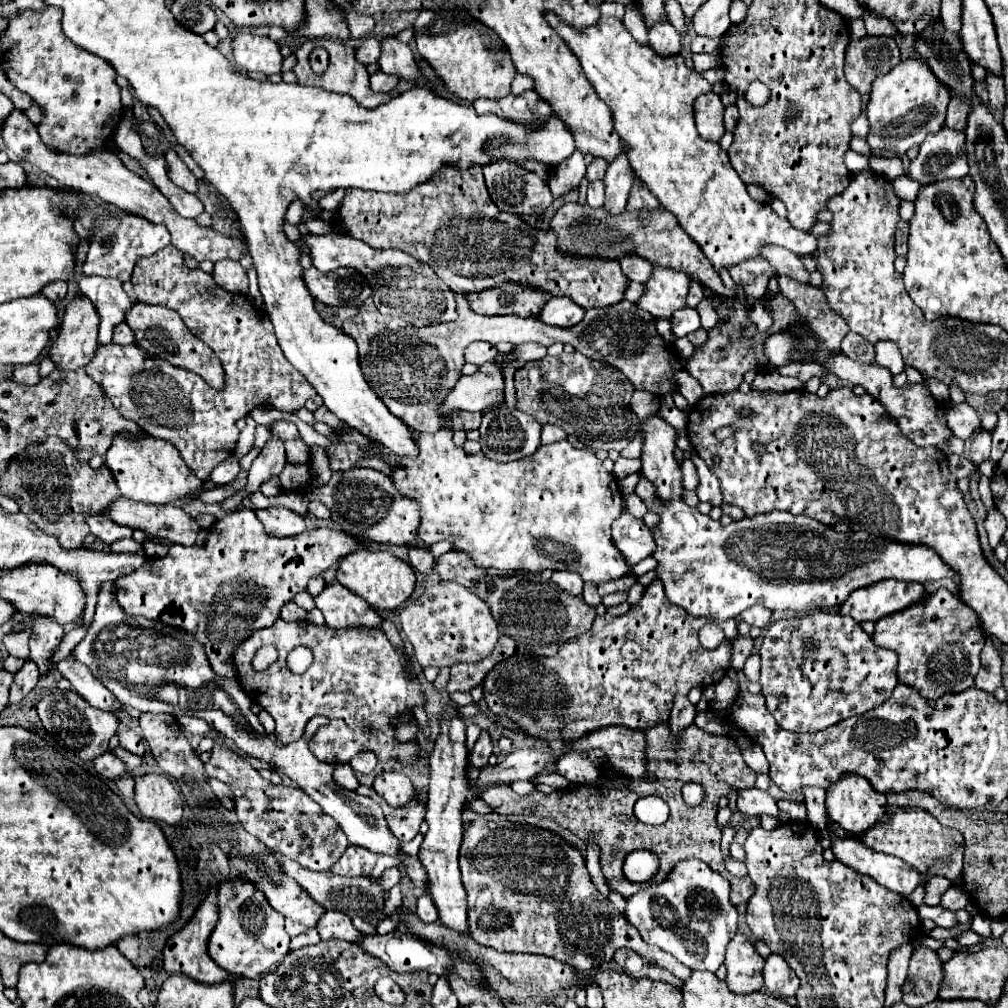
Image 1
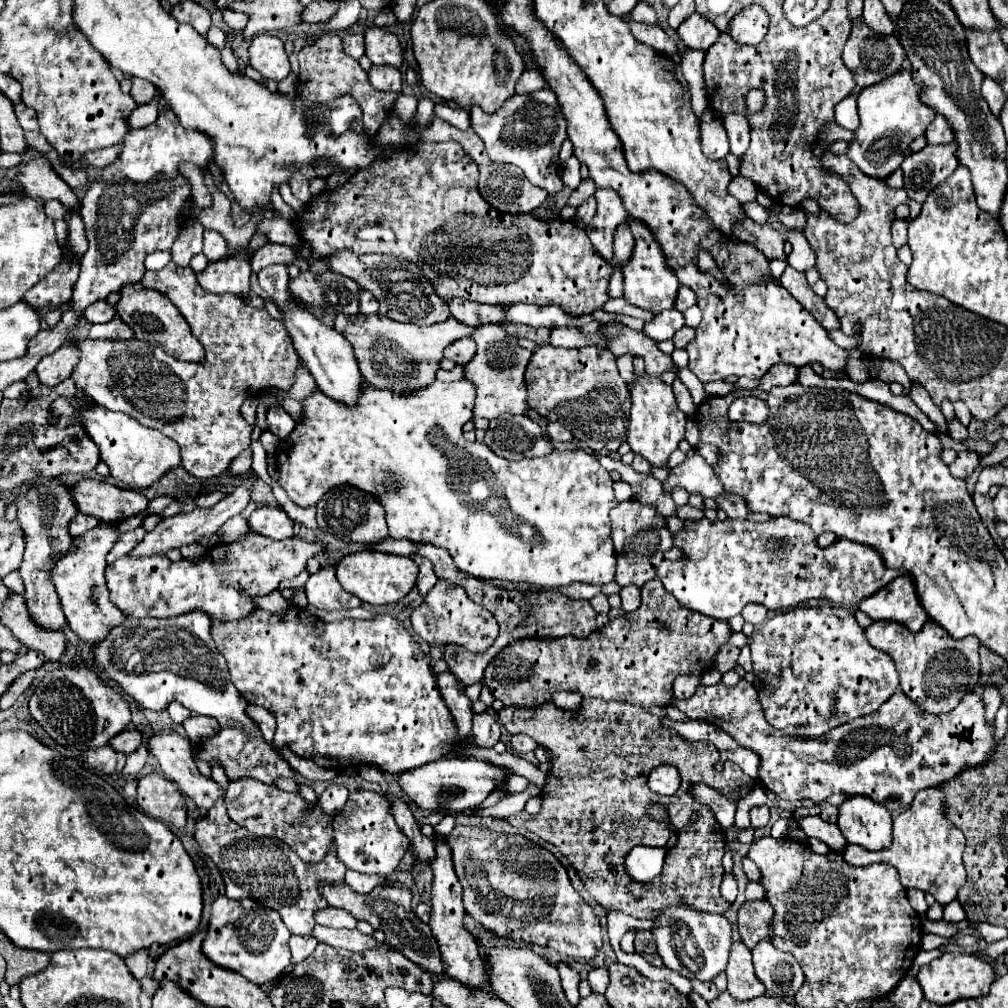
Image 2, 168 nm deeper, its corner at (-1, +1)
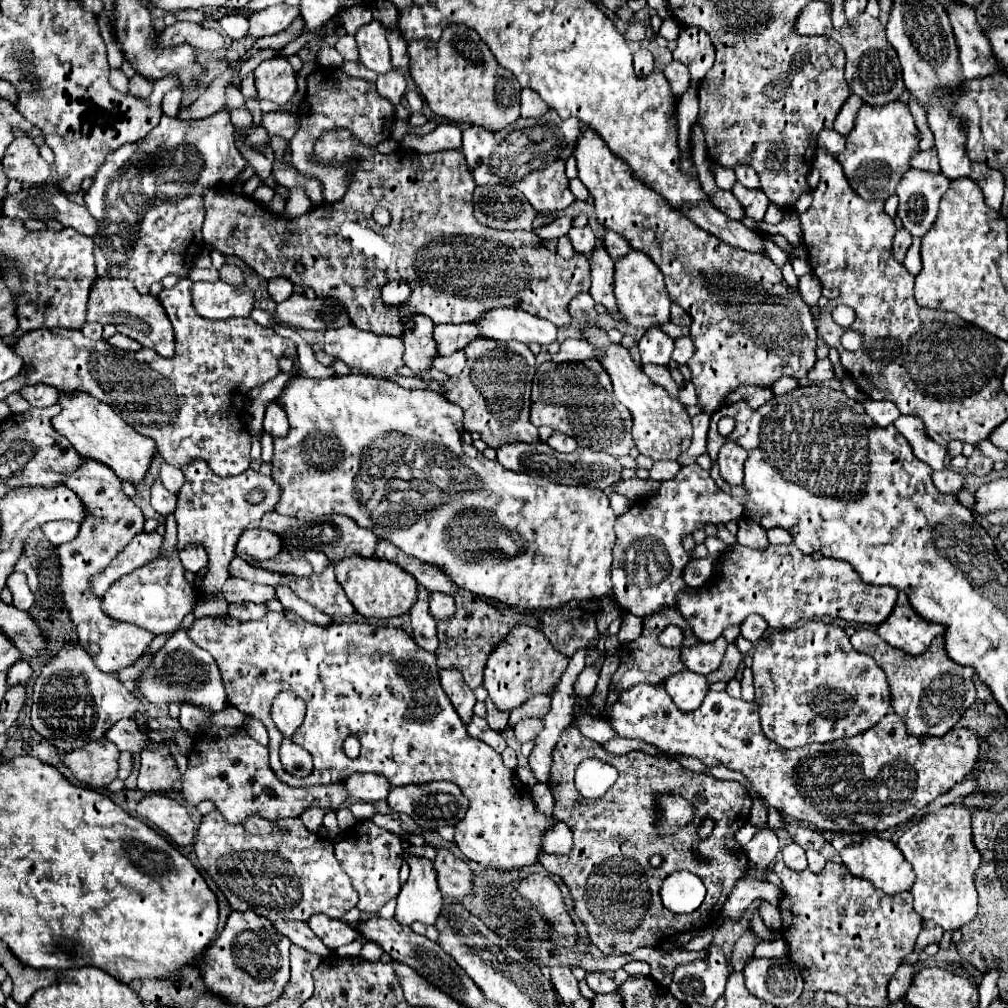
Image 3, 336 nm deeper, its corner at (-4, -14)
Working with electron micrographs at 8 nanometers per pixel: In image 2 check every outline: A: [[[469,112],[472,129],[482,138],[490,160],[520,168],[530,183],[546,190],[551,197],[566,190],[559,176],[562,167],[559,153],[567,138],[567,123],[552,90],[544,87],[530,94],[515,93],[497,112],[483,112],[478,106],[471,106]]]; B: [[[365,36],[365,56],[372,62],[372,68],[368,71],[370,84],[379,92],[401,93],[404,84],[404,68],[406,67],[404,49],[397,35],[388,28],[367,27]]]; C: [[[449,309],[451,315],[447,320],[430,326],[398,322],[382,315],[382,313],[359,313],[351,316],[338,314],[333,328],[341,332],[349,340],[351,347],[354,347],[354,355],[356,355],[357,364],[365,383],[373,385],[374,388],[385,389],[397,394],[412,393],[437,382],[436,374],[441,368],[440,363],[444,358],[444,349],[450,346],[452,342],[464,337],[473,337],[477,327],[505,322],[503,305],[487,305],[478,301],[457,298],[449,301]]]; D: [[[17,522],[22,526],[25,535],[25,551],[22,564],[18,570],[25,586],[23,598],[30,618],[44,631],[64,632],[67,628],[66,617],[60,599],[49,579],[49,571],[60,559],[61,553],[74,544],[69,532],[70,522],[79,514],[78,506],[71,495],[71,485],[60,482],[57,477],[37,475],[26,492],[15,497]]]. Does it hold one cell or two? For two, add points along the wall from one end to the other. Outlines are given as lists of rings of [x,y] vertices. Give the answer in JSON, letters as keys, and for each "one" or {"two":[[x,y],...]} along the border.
{"A":"one","B":{"two":[[373,65],[390,65],[402,70]]},"C":{"two":[[451,314],[454,318],[476,327]]},"D":"one"}

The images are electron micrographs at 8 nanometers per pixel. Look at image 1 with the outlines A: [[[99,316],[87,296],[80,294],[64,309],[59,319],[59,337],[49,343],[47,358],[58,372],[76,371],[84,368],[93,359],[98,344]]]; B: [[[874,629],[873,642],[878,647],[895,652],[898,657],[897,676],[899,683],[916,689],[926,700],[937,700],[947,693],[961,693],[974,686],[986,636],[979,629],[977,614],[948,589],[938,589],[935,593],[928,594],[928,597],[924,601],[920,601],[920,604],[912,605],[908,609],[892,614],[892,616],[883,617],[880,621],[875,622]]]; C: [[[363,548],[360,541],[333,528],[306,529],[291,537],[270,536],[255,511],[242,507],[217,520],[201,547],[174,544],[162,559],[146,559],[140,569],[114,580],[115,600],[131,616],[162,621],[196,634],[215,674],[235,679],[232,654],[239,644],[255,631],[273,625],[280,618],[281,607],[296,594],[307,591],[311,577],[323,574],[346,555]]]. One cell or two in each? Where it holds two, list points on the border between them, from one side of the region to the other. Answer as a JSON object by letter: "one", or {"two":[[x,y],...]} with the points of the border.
{"A":"one","B":"one","C":"one"}

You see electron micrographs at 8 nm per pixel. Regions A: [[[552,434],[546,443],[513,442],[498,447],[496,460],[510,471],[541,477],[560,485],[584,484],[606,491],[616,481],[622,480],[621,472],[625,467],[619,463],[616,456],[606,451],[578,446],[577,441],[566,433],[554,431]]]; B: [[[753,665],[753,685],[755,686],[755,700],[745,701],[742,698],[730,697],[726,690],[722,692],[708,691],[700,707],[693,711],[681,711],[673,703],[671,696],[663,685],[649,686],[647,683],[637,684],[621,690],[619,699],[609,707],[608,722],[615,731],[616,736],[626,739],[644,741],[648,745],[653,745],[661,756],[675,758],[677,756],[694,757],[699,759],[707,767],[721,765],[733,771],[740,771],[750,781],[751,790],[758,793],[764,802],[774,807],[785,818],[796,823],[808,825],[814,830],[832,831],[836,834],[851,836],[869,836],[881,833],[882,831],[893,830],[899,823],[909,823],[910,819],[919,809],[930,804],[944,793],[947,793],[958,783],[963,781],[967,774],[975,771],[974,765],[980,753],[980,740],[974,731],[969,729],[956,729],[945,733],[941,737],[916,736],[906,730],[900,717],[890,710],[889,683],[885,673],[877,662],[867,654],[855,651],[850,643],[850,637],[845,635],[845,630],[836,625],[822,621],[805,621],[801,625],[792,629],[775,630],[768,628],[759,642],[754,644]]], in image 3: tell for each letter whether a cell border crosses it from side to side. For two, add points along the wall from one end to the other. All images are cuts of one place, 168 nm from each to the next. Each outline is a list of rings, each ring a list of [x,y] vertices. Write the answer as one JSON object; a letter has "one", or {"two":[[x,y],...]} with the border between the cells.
{"A":{"two":[[546,444],[558,452],[566,453],[571,452],[578,446]]},"B":{"two":[[754,700],[759,710],[762,732],[785,748],[852,737],[866,730],[890,711]]}}

